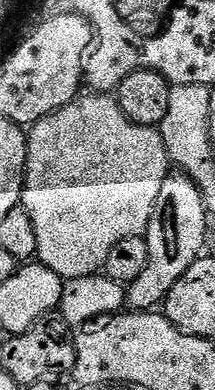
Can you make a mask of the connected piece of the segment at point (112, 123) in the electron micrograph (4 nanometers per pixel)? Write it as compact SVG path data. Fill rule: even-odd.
M92 96L96 98L77 97L69 106L63 106L58 112L38 120L27 131L28 163L24 173L24 196L22 205L30 212L30 220L34 224L34 236L38 236L36 258L46 268L58 272L65 280L85 278L91 274L101 273L106 264L106 256L110 256L110 248L118 244L118 240L126 240L126 236L144 236L148 233L148 225L154 216L154 208L158 204L158 192L162 192L162 184L170 173L170 159L166 152L166 144L162 140L159 129L155 126L135 126L122 112L119 101L112 96Z

